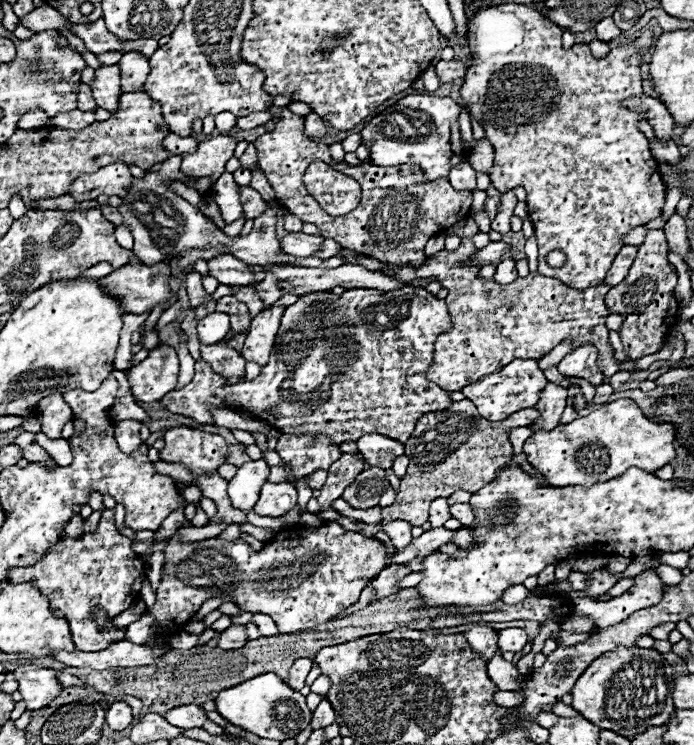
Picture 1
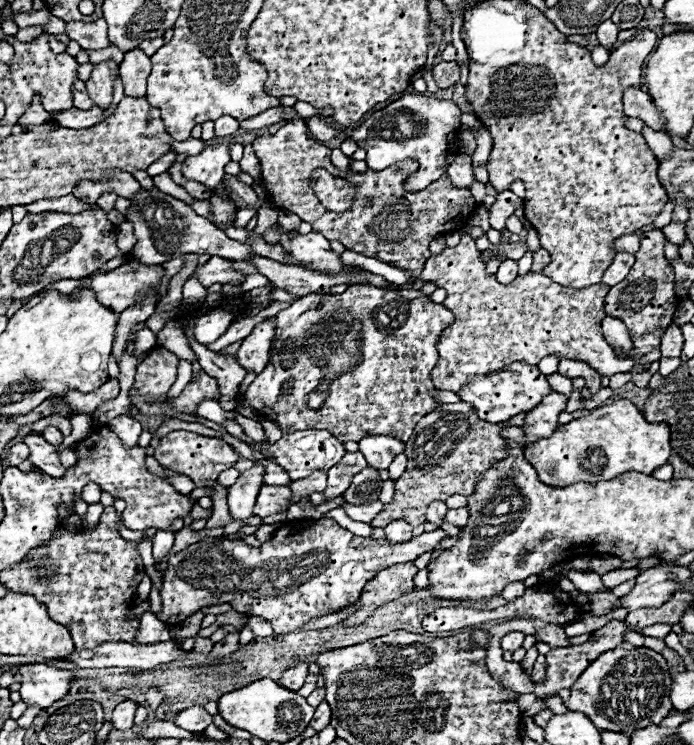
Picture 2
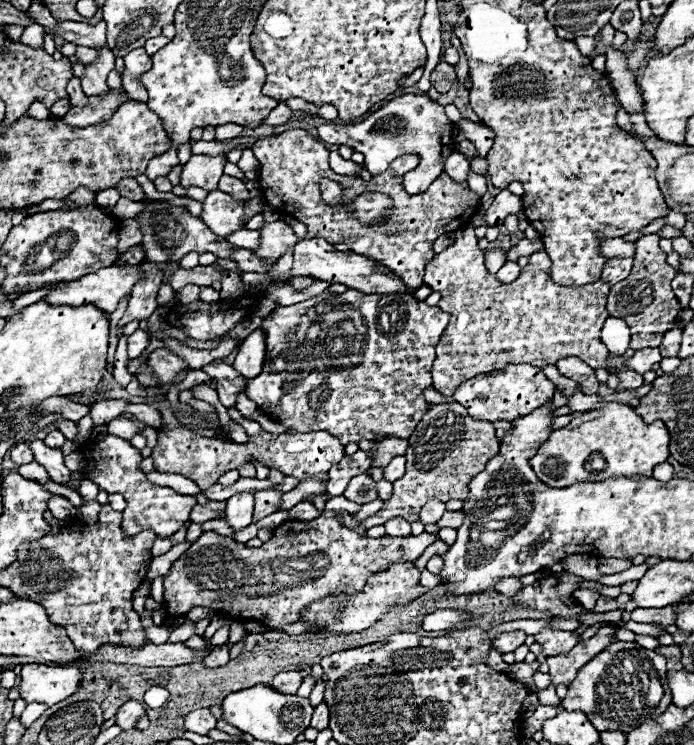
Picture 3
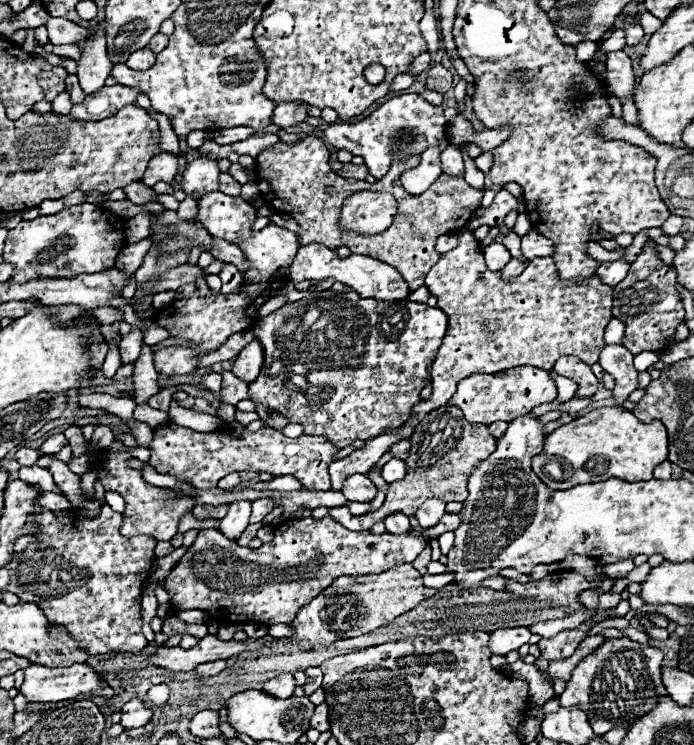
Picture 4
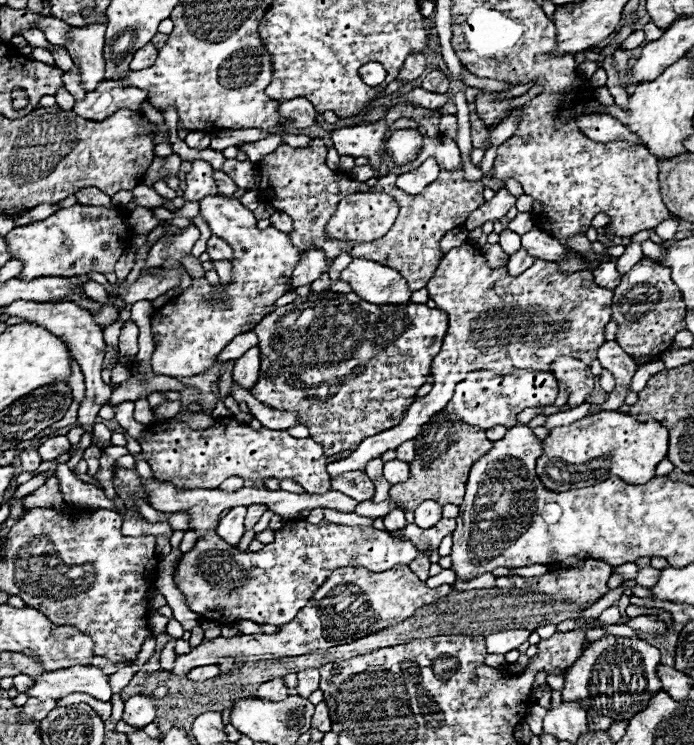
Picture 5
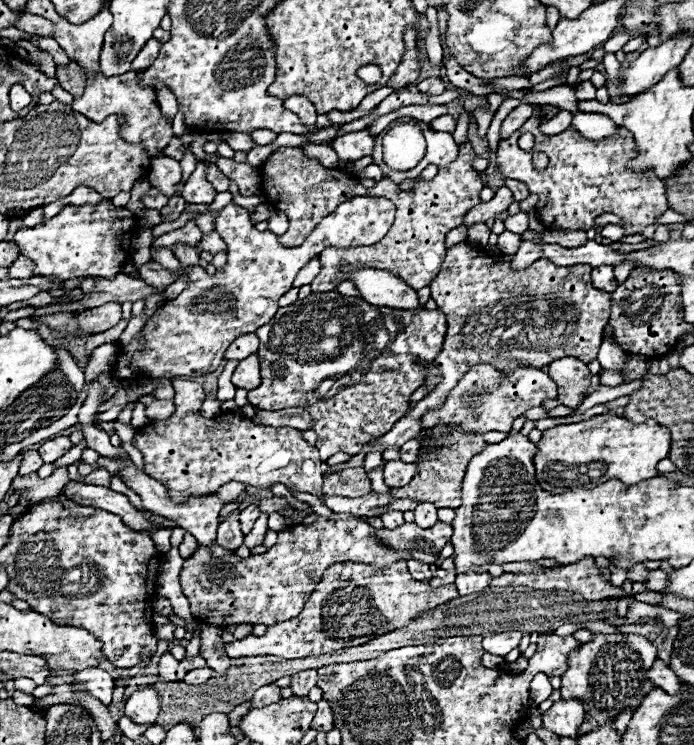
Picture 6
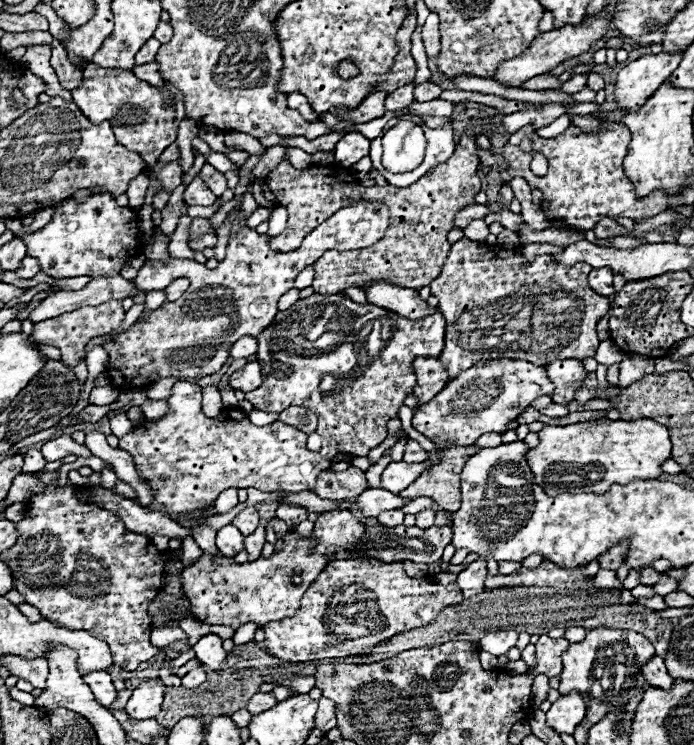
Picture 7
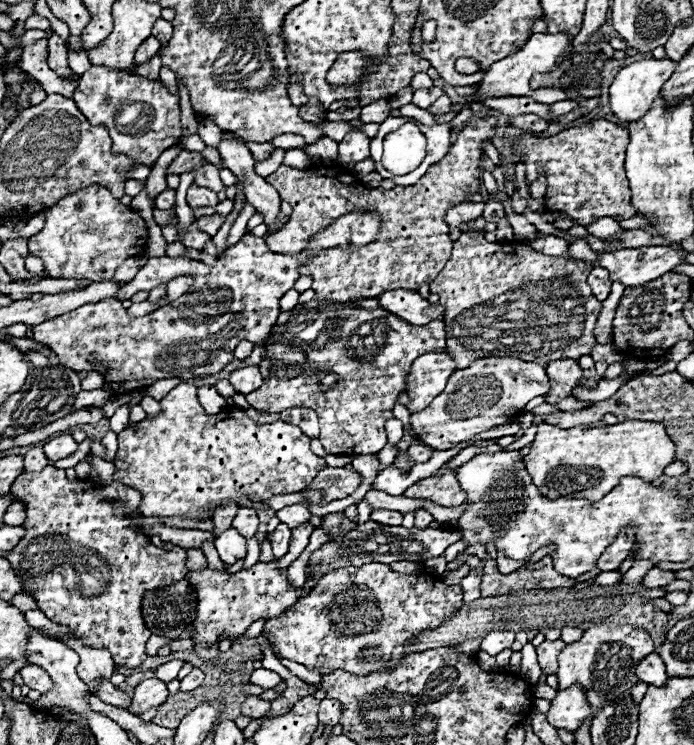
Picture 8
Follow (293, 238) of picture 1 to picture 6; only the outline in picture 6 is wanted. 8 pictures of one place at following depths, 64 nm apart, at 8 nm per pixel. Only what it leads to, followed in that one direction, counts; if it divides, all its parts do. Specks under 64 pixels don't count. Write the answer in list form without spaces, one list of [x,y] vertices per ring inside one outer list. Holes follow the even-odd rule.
[[[316,256],[316,258],[312,258],[312,260],[296,274],[294,288],[300,288],[300,286],[304,286],[304,284],[310,284],[310,282],[318,276],[318,272],[320,272],[320,258]],[[360,266],[348,274],[348,280],[354,282],[360,296],[368,300],[368,304],[388,304],[390,308],[422,308],[416,298],[416,290],[408,288],[404,280],[394,276],[388,270]]]

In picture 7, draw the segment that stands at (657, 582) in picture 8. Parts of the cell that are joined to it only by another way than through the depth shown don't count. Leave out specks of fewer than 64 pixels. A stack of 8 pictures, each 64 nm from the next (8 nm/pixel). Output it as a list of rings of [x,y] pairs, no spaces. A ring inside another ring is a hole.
[[[642,566],[640,568],[640,584],[646,584],[646,586],[652,586],[658,582],[658,572],[650,566]]]

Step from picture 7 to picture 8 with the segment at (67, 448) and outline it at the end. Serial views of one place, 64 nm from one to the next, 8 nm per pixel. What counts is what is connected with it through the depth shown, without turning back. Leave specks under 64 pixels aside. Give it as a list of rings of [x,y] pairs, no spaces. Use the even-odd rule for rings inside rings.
[[[70,434],[52,438],[48,444],[44,444],[44,454],[48,456],[48,460],[56,462],[62,458],[68,458],[70,454],[74,454],[78,450],[78,444],[74,442],[74,438]]]

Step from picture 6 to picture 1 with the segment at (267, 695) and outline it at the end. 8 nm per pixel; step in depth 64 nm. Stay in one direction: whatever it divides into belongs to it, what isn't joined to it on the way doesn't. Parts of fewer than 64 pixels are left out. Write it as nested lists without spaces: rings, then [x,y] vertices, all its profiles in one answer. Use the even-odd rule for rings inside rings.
[[[310,658],[294,660],[294,664],[292,664],[292,668],[290,668],[290,676],[288,676],[286,682],[288,682],[292,688],[302,690],[302,688],[304,688],[304,680],[306,680],[306,676],[308,676],[312,664],[314,664],[314,662],[312,662]]]

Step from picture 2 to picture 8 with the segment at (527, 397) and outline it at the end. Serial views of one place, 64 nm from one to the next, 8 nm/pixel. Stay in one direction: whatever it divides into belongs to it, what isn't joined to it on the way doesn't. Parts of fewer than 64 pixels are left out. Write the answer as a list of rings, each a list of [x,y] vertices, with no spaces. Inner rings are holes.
[[[482,358],[464,370],[456,370],[444,392],[440,392],[424,412],[412,414],[410,424],[424,444],[436,450],[450,450],[480,432],[506,424],[518,416],[532,398],[546,396],[548,392],[550,382],[544,366],[520,358]]]

